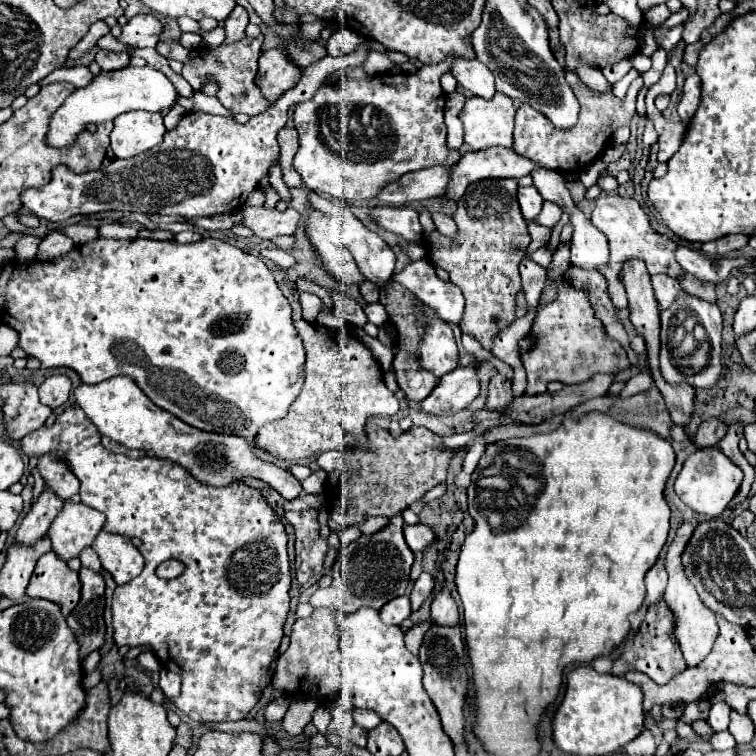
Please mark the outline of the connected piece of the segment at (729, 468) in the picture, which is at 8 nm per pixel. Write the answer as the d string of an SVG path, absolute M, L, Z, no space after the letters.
M702 448L694 454L690 454L684 462L682 472L676 478L674 490L678 498L688 504L694 512L706 516L706 518L716 518L724 512L724 508L730 504L730 500L736 496L740 484L742 484L742 470L718 448Z

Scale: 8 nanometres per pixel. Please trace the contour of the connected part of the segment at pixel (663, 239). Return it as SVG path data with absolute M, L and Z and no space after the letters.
M600 194L600 198L596 200L596 208L592 212L592 224L604 232L604 236L610 242L610 260L608 266L604 266L604 270L598 270L606 282L608 282L608 296L612 300L612 304L616 304L616 308L626 308L628 302L622 298L622 286L620 286L620 272L624 266L624 260L632 260L638 258L648 266L650 274L668 274L672 278L678 278L684 270L680 268L680 264L674 260L674 250L676 250L676 242L670 240L666 234L656 232L650 226L650 220L646 216L646 212L642 210L642 206L634 200L634 198L622 198L622 196L612 196L612 194Z

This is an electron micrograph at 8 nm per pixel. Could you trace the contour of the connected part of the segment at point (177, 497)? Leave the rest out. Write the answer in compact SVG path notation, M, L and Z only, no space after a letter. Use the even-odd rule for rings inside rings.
M78 406L60 412L52 426L44 424L26 434L18 442L18 448L28 458L56 452L80 480L78 494L82 504L106 516L104 530L142 540L138 548L146 560L142 574L114 590L114 642L130 648L148 644L162 668L180 674L182 690L178 698L172 698L172 704L188 718L196 722L246 718L274 676L272 662L278 656L284 634L282 626L288 614L288 590L292 582L286 554L288 536L266 498L244 482L232 482L222 488L194 482L194 478L172 460L114 454L100 444L96 426L92 426ZM170 558L182 562L184 572L174 580L162 580L156 576L156 566Z

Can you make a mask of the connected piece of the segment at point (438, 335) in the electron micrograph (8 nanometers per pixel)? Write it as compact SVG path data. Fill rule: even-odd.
M424 304L424 310L432 314L432 322L428 322L428 330L424 330L422 344L418 346L416 356L424 370L440 378L458 366L458 348L448 322L444 322L436 314L436 310L426 304Z

